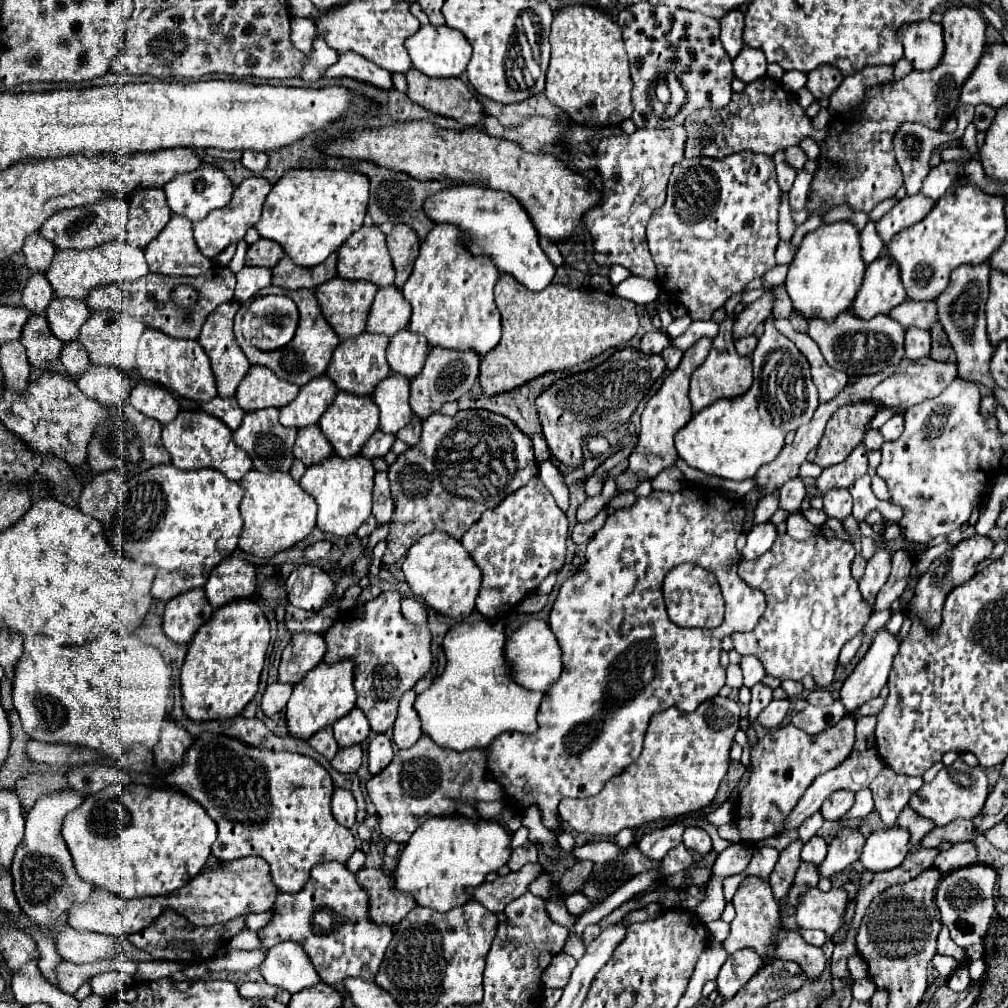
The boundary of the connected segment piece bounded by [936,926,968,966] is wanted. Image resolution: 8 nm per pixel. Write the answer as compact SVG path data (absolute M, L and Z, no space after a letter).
M944 926L944 928L940 930L940 934L938 934L938 950L936 950L936 952L938 952L938 954L944 954L944 956L952 956L952 958L956 958L958 966L968 964L966 952L964 952L960 946L954 946L954 940L950 938L946 926Z

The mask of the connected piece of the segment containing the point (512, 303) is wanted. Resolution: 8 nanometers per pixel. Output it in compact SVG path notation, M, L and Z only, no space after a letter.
M502 274L496 284L496 306L502 314L502 340L480 360L478 382L486 396L496 396L502 392L510 392L546 372L562 372L576 364L584 364L608 348L626 344L638 332L638 316L636 304L624 300L616 294L606 294L600 290L574 290L566 284L550 284L542 292L530 292L522 288L510 274Z

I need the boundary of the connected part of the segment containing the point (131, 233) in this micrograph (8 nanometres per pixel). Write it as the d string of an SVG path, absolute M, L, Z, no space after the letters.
M162 188L138 190L130 200L126 242L138 248L146 248L158 236L158 232L168 224L170 218L172 212L166 204Z

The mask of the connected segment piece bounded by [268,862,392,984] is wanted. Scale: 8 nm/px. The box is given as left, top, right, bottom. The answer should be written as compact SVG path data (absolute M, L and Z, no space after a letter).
M326 862L314 866L308 884L298 894L278 894L276 912L268 926L272 926L272 938L286 938L302 944L306 954L310 954L310 962L314 962L320 980L326 984L340 984L344 978L350 976L374 980L384 952L392 940L390 926L376 926L368 918L368 896L356 882L356 876L340 862Z

